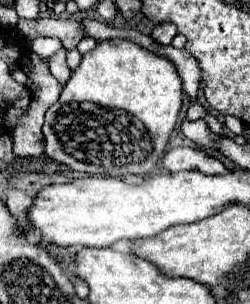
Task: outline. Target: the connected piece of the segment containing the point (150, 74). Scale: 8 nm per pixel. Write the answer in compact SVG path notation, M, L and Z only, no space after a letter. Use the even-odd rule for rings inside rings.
M102 40L96 44L94 50L90 50L88 54L84 54L82 62L80 62L80 68L72 72L70 80L66 82L60 98L58 98L58 104L52 104L46 112L46 118L44 118L44 126L42 126L42 132L44 132L44 154L60 164L66 164L70 170L76 170L76 172L84 172L84 174L98 174L98 176L126 176L126 174L138 174L138 176L148 176L160 156L164 154L166 150L166 144L168 144L168 138L176 126L176 120L178 120L178 114L180 114L180 108L182 108L182 80L174 68L174 64L162 56L156 56L152 54L150 50L130 42L130 40Z

